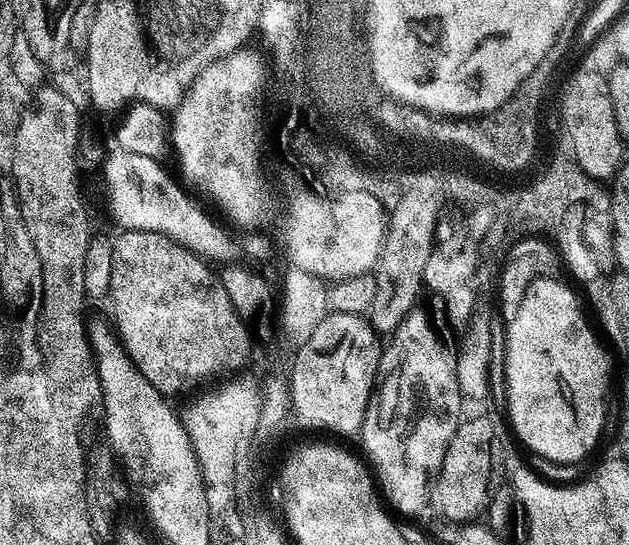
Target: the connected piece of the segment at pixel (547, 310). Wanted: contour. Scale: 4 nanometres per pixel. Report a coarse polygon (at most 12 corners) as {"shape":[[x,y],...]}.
{"shape":[[550,278],[506,324],[517,437],[576,463],[604,431],[608,355]]}

